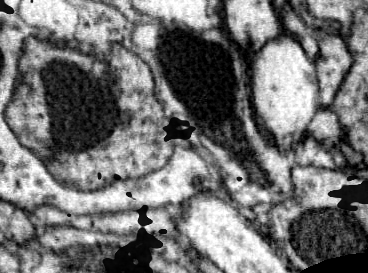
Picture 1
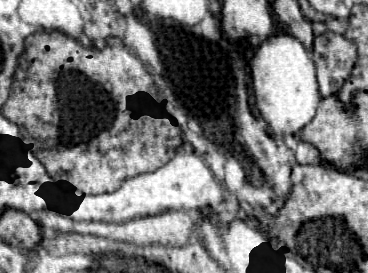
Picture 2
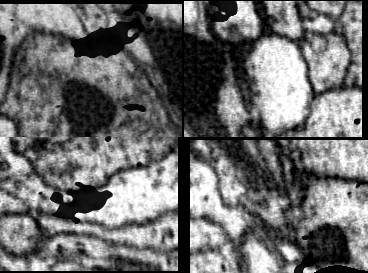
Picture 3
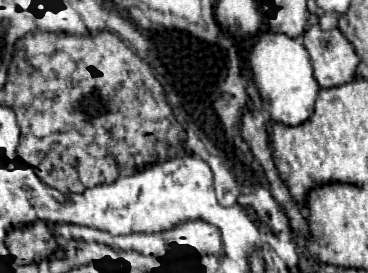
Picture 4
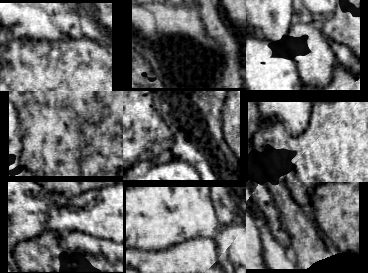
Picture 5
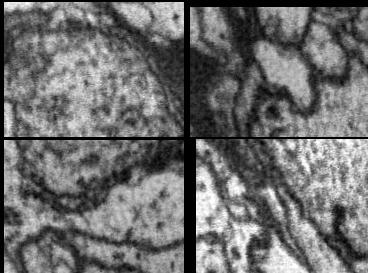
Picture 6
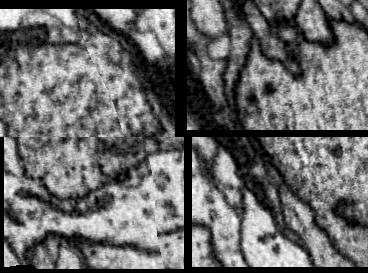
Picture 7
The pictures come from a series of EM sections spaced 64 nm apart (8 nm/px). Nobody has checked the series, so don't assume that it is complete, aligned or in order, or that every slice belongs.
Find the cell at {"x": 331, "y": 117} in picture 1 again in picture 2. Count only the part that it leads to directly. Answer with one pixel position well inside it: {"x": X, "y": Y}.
{"x": 343, "y": 138}

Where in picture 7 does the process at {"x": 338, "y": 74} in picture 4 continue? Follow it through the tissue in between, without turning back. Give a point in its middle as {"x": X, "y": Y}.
{"x": 312, "y": 23}

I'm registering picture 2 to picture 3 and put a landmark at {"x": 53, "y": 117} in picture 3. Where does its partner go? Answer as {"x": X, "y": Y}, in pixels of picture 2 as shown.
{"x": 55, "y": 114}

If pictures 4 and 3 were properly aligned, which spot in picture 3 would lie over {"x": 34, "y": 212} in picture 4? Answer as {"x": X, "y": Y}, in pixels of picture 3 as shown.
{"x": 27, "y": 209}

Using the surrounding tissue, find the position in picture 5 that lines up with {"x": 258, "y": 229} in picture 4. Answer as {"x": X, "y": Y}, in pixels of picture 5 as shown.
{"x": 254, "y": 218}

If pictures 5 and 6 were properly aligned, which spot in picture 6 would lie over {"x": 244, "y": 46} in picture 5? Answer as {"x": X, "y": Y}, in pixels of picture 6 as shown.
{"x": 247, "y": 51}

